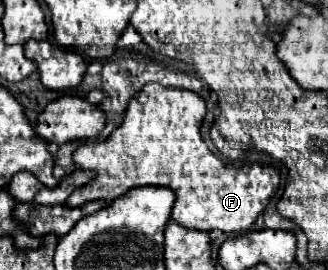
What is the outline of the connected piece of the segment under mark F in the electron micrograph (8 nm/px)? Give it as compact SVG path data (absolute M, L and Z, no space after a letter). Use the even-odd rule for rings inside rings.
M160 83L144 85L128 103L124 123L116 131L112 131L112 135L106 141L82 143L76 149L74 163L82 169L96 171L96 179L76 189L66 201L66 205L80 207L82 203L94 199L106 199L108 203L112 203L118 197L118 193L122 195L134 187L164 185L176 191L176 203L172 209L172 219L176 223L200 231L212 231L212 229L220 229L226 233L248 231L260 217L260 213L266 209L270 199L276 195L276 191L280 189L282 181L280 169L262 163L224 163L208 149L208 145L200 135L204 115L206 115L206 101L198 93L178 87L164 87Z

